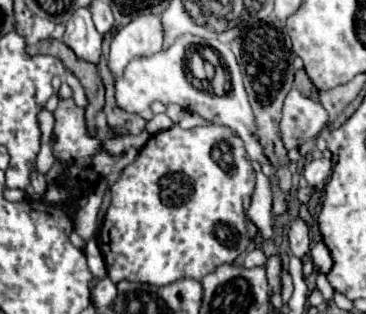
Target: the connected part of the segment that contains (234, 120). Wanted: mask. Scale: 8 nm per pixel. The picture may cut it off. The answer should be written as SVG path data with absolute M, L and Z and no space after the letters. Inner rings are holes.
M184 34L176 40L174 46L170 46L166 52L158 52L156 56L148 56L148 58L140 58L140 60L132 60L132 64L128 64L128 68L124 70L124 74L120 76L120 80L116 80L116 104L120 110L124 112L132 112L132 114L138 114L140 118L144 120L150 120L152 118L152 102L162 102L162 104L178 104L182 106L184 110L188 112L196 112L200 114L204 120L208 122L218 122L218 124L224 124L224 126L230 126L234 132L238 132L238 136L244 140L244 148L250 156L250 160L258 162L262 172L268 176L270 180L270 186L272 186L272 196L274 196L274 202L272 202L272 216L278 218L282 216L286 210L288 210L288 204L286 204L286 194L278 188L278 178L276 178L276 168L272 166L272 162L264 156L264 148L260 146L258 142L258 136L256 136L256 120L254 120L254 112L250 108L250 102L248 102L248 94L244 90L244 84L242 84L242 74L240 74L240 66L230 50L228 44L222 44L220 40L204 40L204 38L198 38L198 36L190 36L190 34ZM192 44L208 44L212 46L226 62L228 70L230 70L230 82L232 82L232 90L230 94L224 94L224 96L216 96L216 94L208 94L204 90L196 90L188 78L186 78L186 72L184 72L184 54L186 54L186 48L190 48Z

